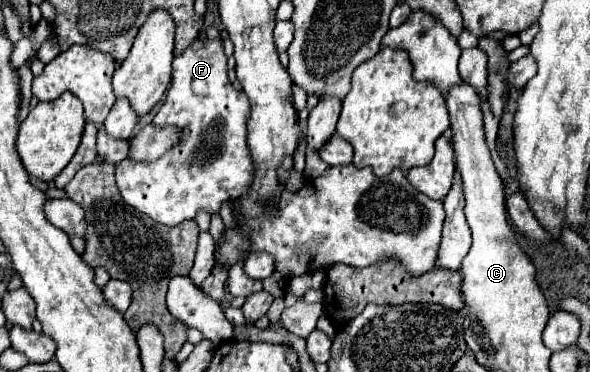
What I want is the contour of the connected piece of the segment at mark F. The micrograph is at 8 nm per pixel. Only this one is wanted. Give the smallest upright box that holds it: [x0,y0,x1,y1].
[116,39,252,227]

